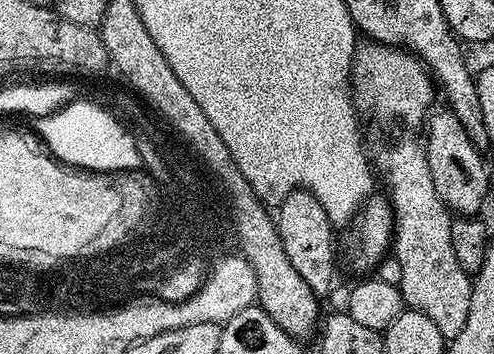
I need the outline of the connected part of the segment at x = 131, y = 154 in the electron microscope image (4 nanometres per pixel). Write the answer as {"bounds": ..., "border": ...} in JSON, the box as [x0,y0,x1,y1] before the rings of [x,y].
{"bounds":[33,99,142,171],"border":[[[76,99],[44,117],[33,120],[35,134],[47,152],[61,164],[86,171],[126,171],[141,166],[142,152],[135,148],[125,124],[116,125],[97,102]]]}

